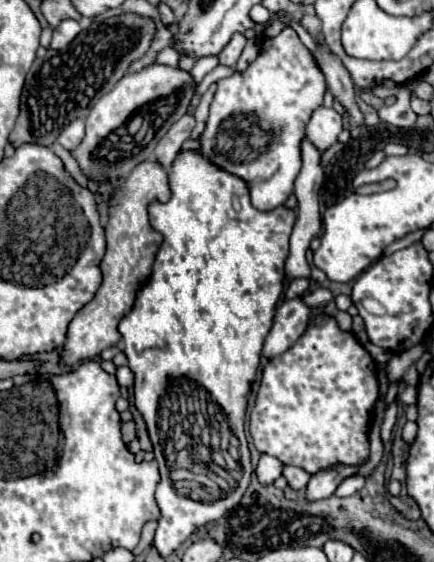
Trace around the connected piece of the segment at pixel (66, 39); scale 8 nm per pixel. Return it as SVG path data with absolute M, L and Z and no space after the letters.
M65 19L61 21L55 29L53 29L53 41L51 41L51 47L53 49L65 49L81 31L81 25L73 19Z

